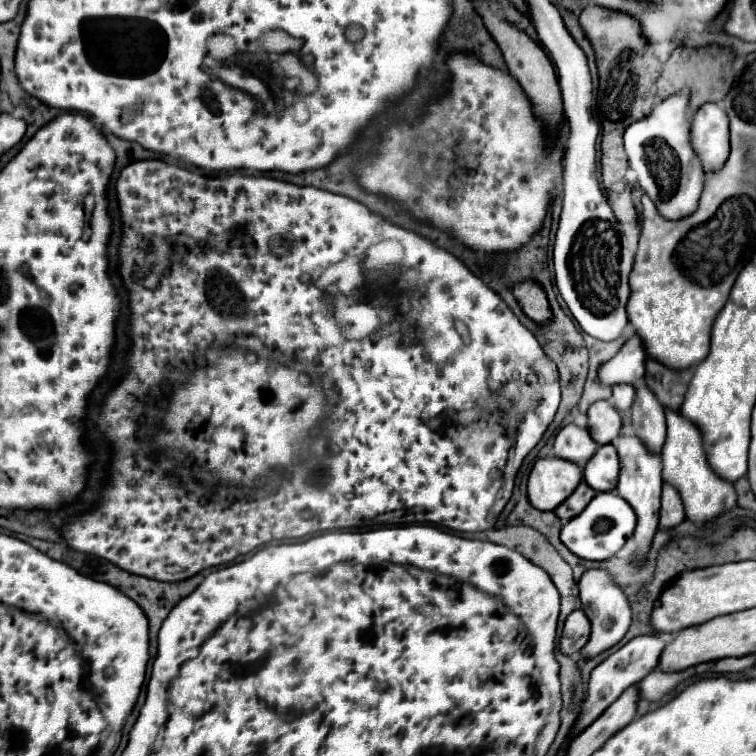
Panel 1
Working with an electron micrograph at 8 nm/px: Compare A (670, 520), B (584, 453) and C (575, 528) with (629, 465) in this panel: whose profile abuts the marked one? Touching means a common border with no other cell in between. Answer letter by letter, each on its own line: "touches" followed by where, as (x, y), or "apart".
A: touches (660, 503)
B: apart
C: touches (631, 507)

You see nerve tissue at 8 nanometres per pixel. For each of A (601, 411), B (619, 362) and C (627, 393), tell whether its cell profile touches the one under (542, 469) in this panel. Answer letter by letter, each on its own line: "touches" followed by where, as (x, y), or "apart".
A: apart
B: apart
C: apart

